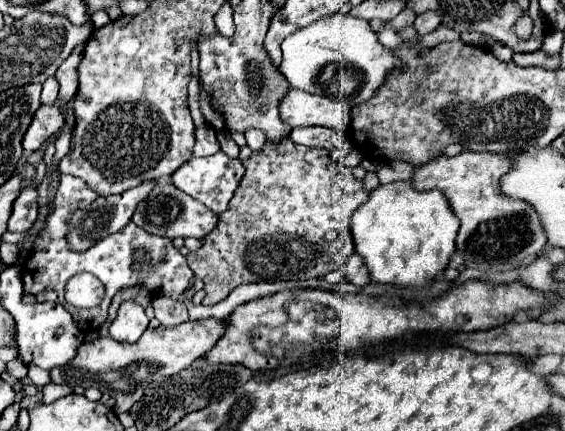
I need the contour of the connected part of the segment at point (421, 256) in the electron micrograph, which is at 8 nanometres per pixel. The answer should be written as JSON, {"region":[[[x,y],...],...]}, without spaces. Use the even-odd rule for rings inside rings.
{"region":[[[411,182],[377,186],[351,218],[355,252],[363,254],[371,280],[409,288],[425,288],[447,268],[449,256],[455,252],[457,230],[459,220],[451,212],[445,194],[441,190],[415,192]]]}

